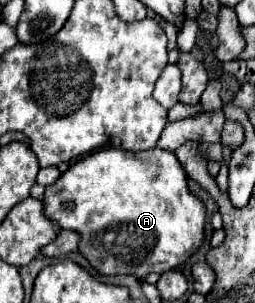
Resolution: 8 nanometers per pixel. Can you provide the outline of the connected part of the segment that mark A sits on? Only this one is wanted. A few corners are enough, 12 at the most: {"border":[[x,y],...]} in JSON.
{"border":[[175,153],[71,165],[47,217],[105,275],[177,269],[205,203]]}

